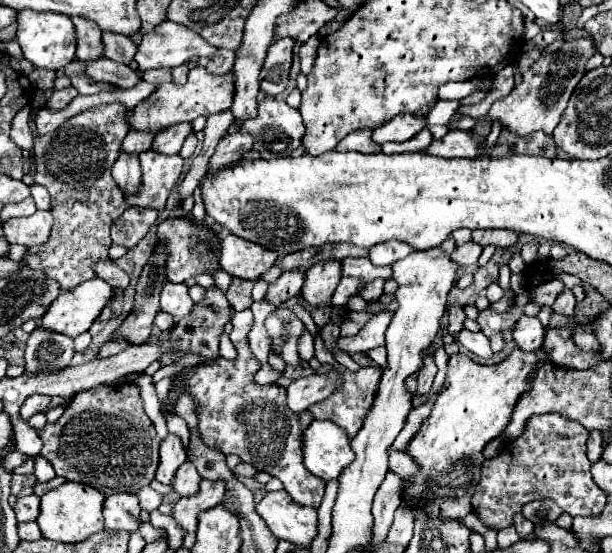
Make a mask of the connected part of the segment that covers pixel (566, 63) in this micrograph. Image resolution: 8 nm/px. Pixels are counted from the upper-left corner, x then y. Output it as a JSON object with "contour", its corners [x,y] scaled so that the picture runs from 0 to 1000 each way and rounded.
{"contour":[[[962,67],[923,74],[910,96],[881,103],[874,110],[874,118],[861,132],[855,132],[855,150],[838,157],[838,165],[825,179],[806,186],[796,212],[802,219],[819,219],[819,226],[838,241],[864,244],[864,241],[884,233],[900,244],[923,201],[923,190],[926,190],[940,154],[946,150],[946,143],[956,132],[959,107],[969,96],[972,96],[972,85]]]}

